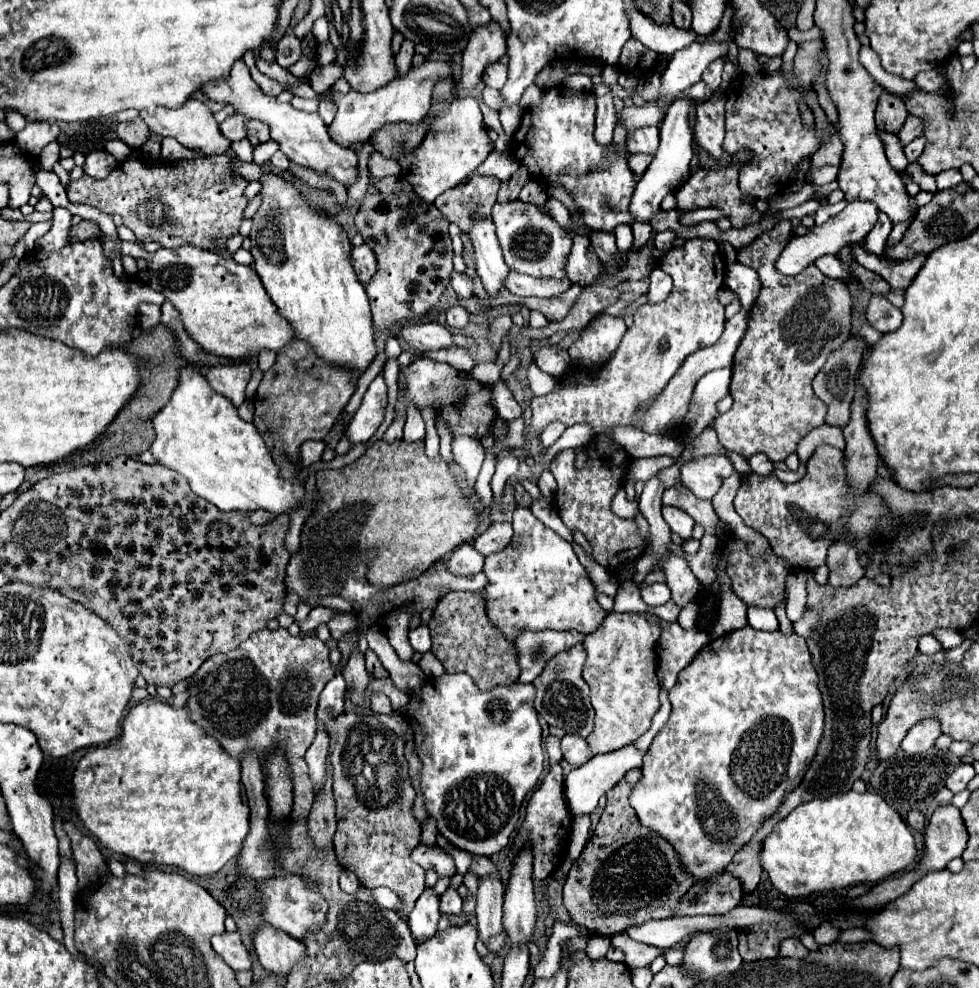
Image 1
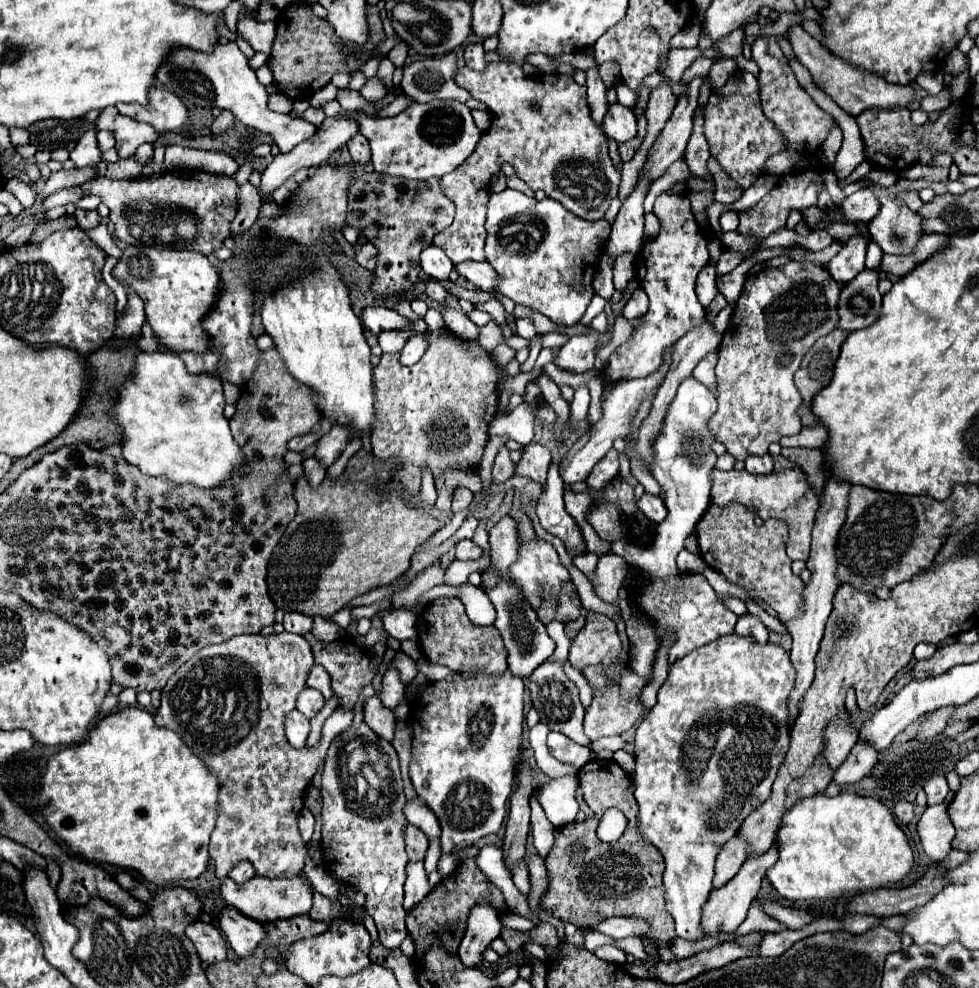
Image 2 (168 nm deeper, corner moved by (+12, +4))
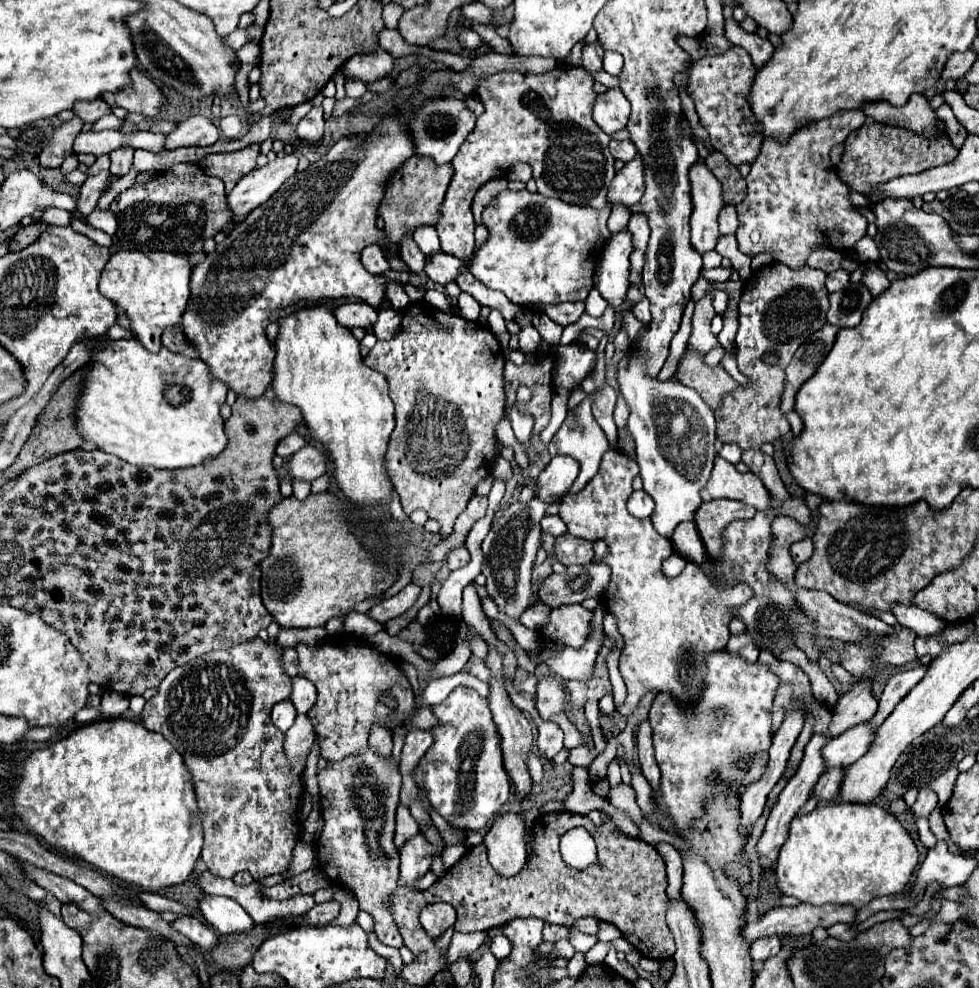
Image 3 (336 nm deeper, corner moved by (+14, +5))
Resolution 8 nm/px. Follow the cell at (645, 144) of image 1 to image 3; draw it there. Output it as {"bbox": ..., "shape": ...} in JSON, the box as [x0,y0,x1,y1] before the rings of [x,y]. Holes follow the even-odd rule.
{"bbox":[594,87,630,135],"shape":[[[618,87],[600,93],[594,101],[594,121],[608,135],[614,135],[616,131],[624,129],[628,123],[628,115],[630,115],[630,103]]]}

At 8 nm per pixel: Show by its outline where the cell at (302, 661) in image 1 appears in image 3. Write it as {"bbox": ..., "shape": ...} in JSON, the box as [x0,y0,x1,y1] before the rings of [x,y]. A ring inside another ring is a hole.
{"bbox":[140,637,304,881],"shape":[[[260,637],[232,645],[226,651],[212,651],[184,667],[170,671],[158,687],[158,695],[146,701],[140,723],[148,731],[160,733],[184,757],[184,765],[192,775],[198,809],[202,813],[204,845],[202,861],[208,871],[220,877],[234,877],[248,871],[256,881],[268,875],[284,873],[292,861],[294,845],[300,841],[298,801],[302,795],[304,765],[288,763],[284,755],[284,733],[270,721],[274,703],[290,697],[290,677],[282,669],[282,649]]]}

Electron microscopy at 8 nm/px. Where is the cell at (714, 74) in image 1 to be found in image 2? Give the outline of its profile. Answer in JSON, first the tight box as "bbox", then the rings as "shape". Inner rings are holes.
{"bbox":[644,76,704,180],"shape":[[[696,76],[692,78],[692,82],[688,82],[686,94],[678,98],[668,124],[662,128],[656,144],[652,146],[648,162],[644,164],[644,170],[648,172],[648,176],[652,176],[652,180],[660,178],[674,160],[684,156],[686,142],[692,134],[692,116],[698,108],[698,94],[702,84],[704,76]]]}

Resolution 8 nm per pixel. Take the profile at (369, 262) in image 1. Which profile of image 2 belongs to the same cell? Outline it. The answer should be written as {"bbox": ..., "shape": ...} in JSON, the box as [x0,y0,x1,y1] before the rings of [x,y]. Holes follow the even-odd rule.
{"bbox":[354,242,376,270],"shape":[[[368,242],[364,244],[354,244],[354,252],[356,252],[356,262],[366,268],[366,270],[374,270],[376,268],[376,248]]]}

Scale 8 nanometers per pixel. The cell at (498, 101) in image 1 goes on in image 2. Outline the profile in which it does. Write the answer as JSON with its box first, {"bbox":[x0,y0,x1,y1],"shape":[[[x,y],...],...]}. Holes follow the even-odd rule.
{"bbox":[434,62,620,264],"shape":[[[490,62],[486,72],[474,72],[470,68],[460,68],[456,72],[456,84],[466,88],[472,98],[484,102],[492,112],[492,126],[486,134],[482,134],[476,152],[454,172],[442,176],[440,188],[448,200],[456,206],[454,222],[434,236],[434,244],[446,252],[452,264],[460,264],[466,260],[484,260],[484,222],[486,222],[486,194],[488,180],[492,174],[500,170],[502,162],[508,162],[514,168],[514,174],[522,178],[532,190],[544,190],[548,198],[560,202],[572,214],[584,220],[600,220],[608,210],[612,198],[618,194],[620,172],[614,168],[612,158],[608,154],[608,144],[598,126],[590,118],[590,108],[586,104],[586,88],[578,86],[572,76],[564,74],[538,74],[530,78],[522,72],[522,68],[514,64]]]}

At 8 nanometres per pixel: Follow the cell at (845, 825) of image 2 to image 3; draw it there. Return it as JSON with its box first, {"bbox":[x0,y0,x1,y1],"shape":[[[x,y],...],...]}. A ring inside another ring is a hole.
{"bbox":[776,803,918,909],"shape":[[[824,803],[818,805],[812,813],[798,817],[790,823],[790,835],[780,849],[780,857],[776,863],[776,879],[778,889],[784,895],[792,895],[802,903],[812,905],[852,905],[860,909],[882,895],[896,895],[904,891],[910,883],[910,877],[918,865],[918,849],[908,835],[908,831],[900,825],[900,821],[878,805],[854,805],[854,803]]]}

